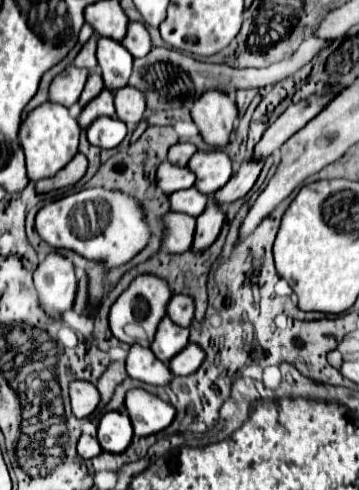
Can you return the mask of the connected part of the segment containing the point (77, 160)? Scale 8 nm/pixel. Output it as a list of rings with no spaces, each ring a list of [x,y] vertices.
[[[77,153],[71,163],[67,163],[55,177],[37,181],[37,193],[49,193],[53,189],[61,189],[67,185],[75,185],[87,171],[87,157],[83,153]]]

